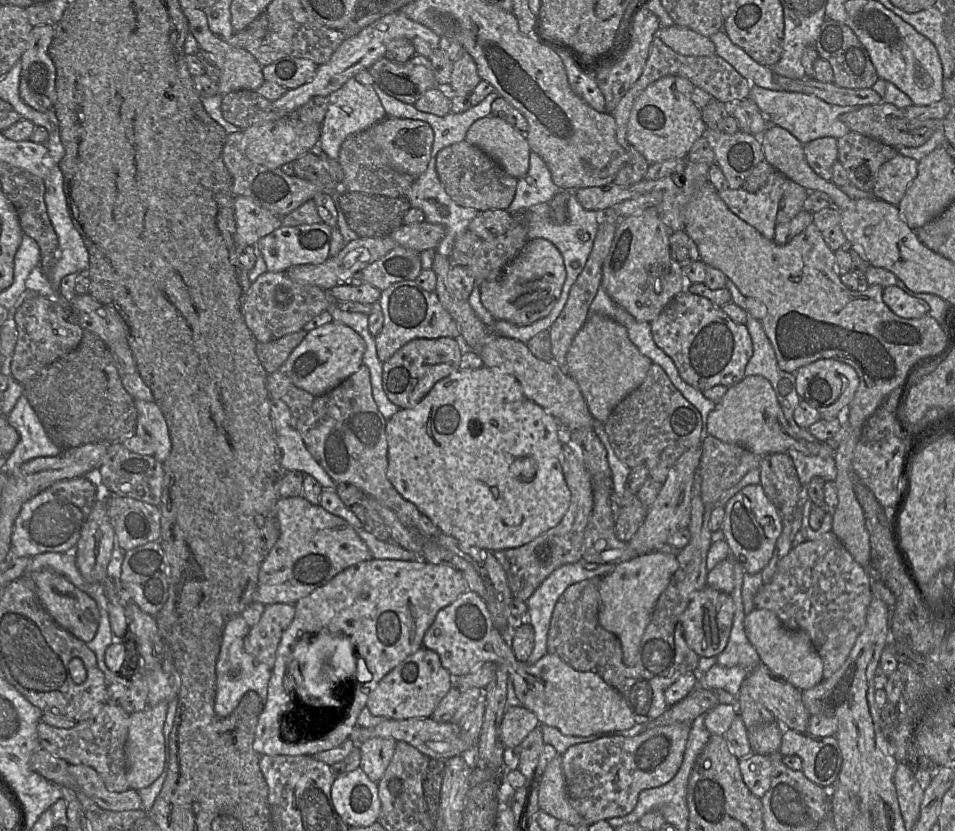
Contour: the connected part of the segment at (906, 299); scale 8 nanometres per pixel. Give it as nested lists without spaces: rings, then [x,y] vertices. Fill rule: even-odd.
[[[897,285],[883,289],[883,302],[893,313],[902,318],[918,319],[929,313],[926,301],[909,296]]]

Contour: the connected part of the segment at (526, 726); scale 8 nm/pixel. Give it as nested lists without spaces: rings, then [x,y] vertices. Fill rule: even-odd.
[[[508,706],[500,725],[500,739],[506,748],[519,746],[539,724],[536,715],[525,707]]]

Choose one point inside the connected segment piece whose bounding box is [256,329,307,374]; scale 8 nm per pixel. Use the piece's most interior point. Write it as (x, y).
(272, 355)

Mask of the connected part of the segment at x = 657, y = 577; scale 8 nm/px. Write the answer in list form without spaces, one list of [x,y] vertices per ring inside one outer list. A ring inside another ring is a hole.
[[[649,552],[647,554],[638,555],[629,561],[619,563],[611,573],[602,578],[599,588],[600,605],[598,622],[602,628],[619,638],[623,654],[623,663],[626,666],[632,667],[635,664],[642,636],[651,620],[656,602],[669,585],[678,567],[679,564],[675,554]]]

